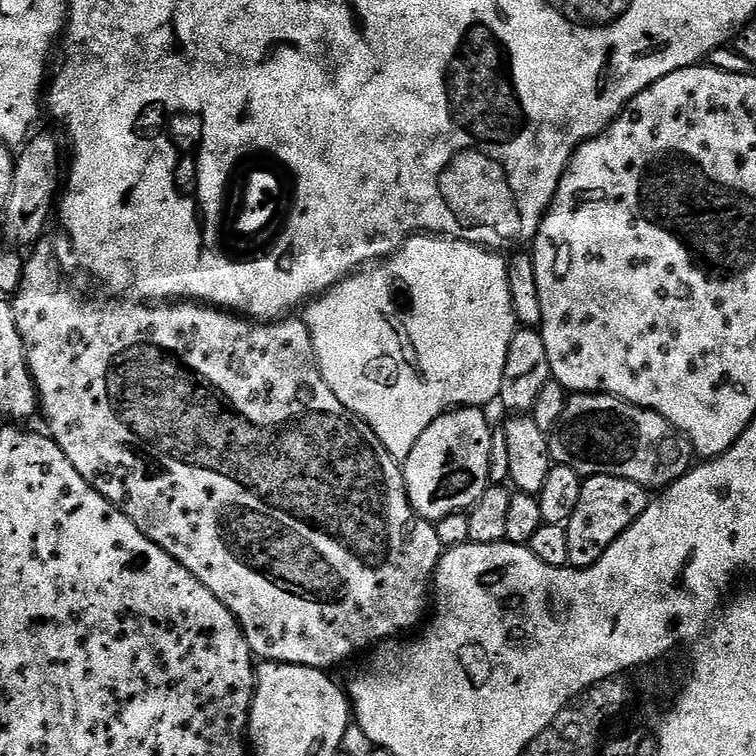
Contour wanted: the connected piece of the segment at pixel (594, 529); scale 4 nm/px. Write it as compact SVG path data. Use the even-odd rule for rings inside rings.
M590 476L584 480L582 498L567 522L570 538L569 565L574 568L589 568L606 554L606 550L646 510L650 503L649 489L638 486L626 478L613 476Z

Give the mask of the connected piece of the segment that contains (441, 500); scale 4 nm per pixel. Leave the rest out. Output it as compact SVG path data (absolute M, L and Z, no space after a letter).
M454 408L451 412L443 412L430 422L430 426L426 426L418 442L414 442L414 450L410 450L402 462L402 471L408 501L412 503L415 515L437 522L456 512L467 513L476 505L478 498L482 498L489 485L490 442L494 431L493 425L488 425L486 413L484 408Z

